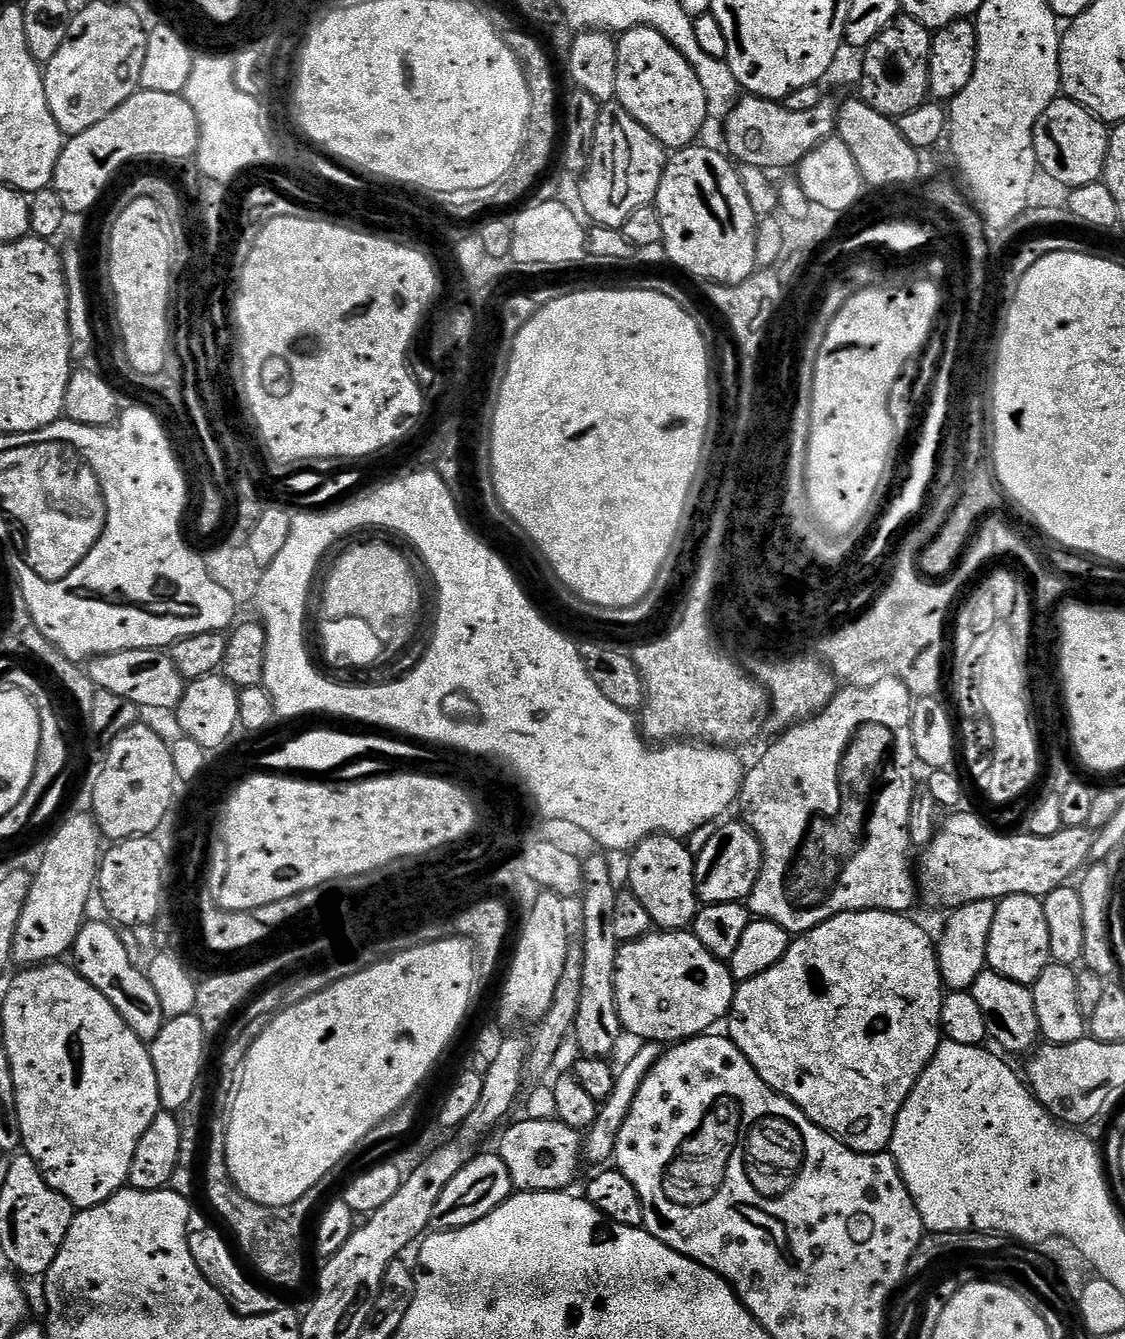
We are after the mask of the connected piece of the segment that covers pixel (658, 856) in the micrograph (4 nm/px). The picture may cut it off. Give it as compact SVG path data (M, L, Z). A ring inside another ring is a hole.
M657 834L631 849L627 887L646 906L653 925L660 930L688 930L698 911L696 861L683 839Z

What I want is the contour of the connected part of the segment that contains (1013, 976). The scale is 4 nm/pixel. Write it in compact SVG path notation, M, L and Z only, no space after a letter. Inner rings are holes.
M1014 894L1005 896L996 905L994 926L986 946L987 967L1019 984L1031 986L1047 964L1053 963L1050 954L1050 930L1046 927L1044 901L1039 896Z

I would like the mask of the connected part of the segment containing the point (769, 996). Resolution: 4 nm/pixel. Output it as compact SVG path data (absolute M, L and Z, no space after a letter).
M843 912L817 928L797 935L791 941L786 954L770 970L758 974L758 978L743 981L736 989L736 997L732 1003L732 1011L726 1017L726 1035L742 1050L742 1054L754 1066L756 1073L769 1084L775 1092L791 1100L817 1124L830 1132L837 1140L856 1152L882 1152L887 1149L894 1134L894 1122L898 1122L898 1114L922 1070L934 1058L938 1050L942 1033L940 1015L942 1002L946 995L944 979L940 973L940 959L936 957L937 945L928 937L928 932L920 924L908 920L907 915L899 912Z

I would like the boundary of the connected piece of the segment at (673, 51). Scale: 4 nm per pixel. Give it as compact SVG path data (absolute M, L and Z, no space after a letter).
M631 28L631 30L623 33L623 35L619 37L616 49L618 50L618 86L616 87L616 100L618 103L624 107L659 144L663 144L665 149L679 150L689 147L689 145L695 141L692 139L703 130L704 123L709 123L710 120L706 90L702 90L702 82L698 82L698 74L694 74L690 62L686 62L686 58L682 58L680 51L674 46L670 46L670 42L666 42L666 38L662 38L662 34L658 34L658 30L654 30L653 28Z

